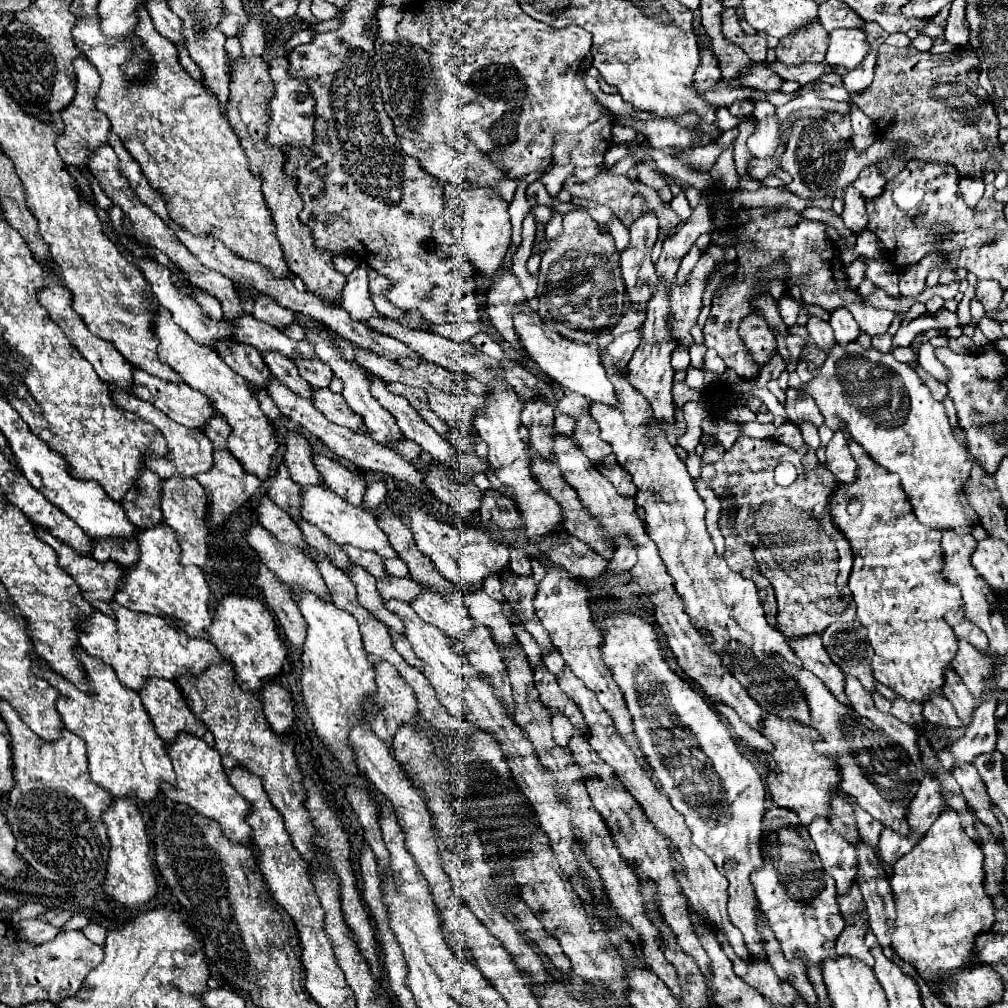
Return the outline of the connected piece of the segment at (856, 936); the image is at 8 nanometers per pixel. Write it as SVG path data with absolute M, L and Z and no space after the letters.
M860 909L860 911L852 913L852 917L844 917L844 923L846 923L844 931L840 933L840 937L836 941L836 953L852 955L872 967L872 955L864 943L864 937L870 929L868 911Z

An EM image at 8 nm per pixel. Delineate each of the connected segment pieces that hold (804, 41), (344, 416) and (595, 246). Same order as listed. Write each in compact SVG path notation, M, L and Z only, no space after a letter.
M812 19L806 27L792 31L782 37L776 47L776 59L784 65L802 65L802 63L818 63L824 61L828 49L828 33L820 25L820 21Z
M312 389L312 405L336 425L344 425L352 431L358 431L362 425L360 415L344 403L344 397L332 393L330 389Z
M574 205L574 209L566 211L562 217L562 235L550 241L544 251L552 251L552 255L564 255L564 251L576 251L578 255L600 255L600 251L612 251L612 237L596 231L596 221L590 217L586 207Z

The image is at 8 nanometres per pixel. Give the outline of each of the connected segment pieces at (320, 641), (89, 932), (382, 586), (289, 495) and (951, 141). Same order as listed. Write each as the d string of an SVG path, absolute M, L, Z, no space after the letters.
M298 591L296 603L308 623L300 679L304 703L308 705L316 733L324 741L324 745L328 745L328 751L340 761L340 765L350 775L358 775L354 753L348 745L348 731L354 723L366 719L362 703L368 691L372 691L374 687L374 671L372 663L368 661L368 653L362 647L358 623L348 611L338 609L332 601L320 599L316 593L310 591Z
M88 925L88 927L84 927L82 929L84 931L84 935L92 941L92 943L96 943L96 945L104 945L104 941L106 941L106 929L102 927L102 925Z
M384 575L376 579L378 593L382 599L402 599L402 601L412 601L418 593L420 587L414 579L410 577L396 577L396 575Z
M284 463L278 465L276 473L268 481L268 497L278 507L284 507L284 511L288 511L294 521L300 519L300 485L292 481Z
M882 45L878 49L874 81L864 91L850 93L850 101L878 125L880 137L892 141L906 141L908 145L906 155L902 159L878 165L886 179L892 179L908 159L922 159L932 163L934 155L936 161L952 163L960 175L968 177L984 177L986 173L1004 167L1004 155L998 141L998 119L996 113L992 111L988 93L978 85L976 53L970 51L970 47L962 47L958 51L960 55L958 53L930 55L928 51L922 53L910 45L908 47Z

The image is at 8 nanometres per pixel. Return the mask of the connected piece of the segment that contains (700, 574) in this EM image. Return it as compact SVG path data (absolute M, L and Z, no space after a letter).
M640 329L616 337L606 349L598 349L606 375L614 385L616 405L590 401L590 415L600 427L600 439L612 445L618 463L632 475L638 489L634 499L638 507L644 507L646 531L658 545L660 557L676 581L676 591L684 599L688 615L692 615L696 627L714 637L714 649L720 651L724 665L736 673L736 679L740 683L748 683L746 689L756 687L756 683L760 683L760 675L768 671L770 659L766 657L770 653L780 653L796 665L802 663L792 655L786 637L780 635L776 627L768 625L756 595L756 585L740 573L734 573L726 561L716 555L712 537L704 523L704 501L696 493L684 461L668 443L664 425L656 423L652 407L644 395L628 383L628 363L638 345Z

